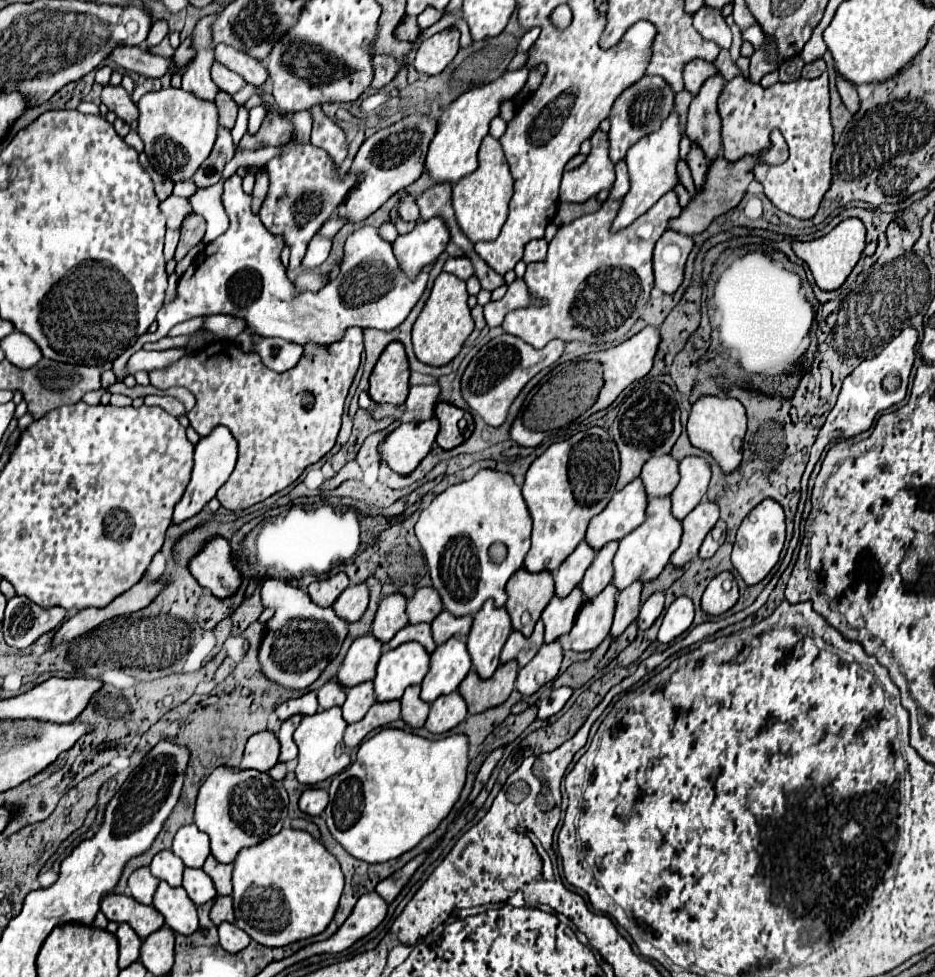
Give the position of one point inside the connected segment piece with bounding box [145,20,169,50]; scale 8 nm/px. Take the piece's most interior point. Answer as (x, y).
(159, 31)

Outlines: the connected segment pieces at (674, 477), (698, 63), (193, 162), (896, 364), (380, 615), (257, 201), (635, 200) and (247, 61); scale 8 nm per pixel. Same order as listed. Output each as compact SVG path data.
M671 454L663 458L651 456L649 462L641 470L641 482L649 498L663 498L675 490L675 482L679 482L679 464L671 462Z
M691 60L685 70L683 70L683 78L685 78L685 90L691 92L693 96L697 96L699 88L703 86L703 82L711 76L715 76L719 70L715 68L715 64L705 62L705 60Z
M167 88L145 94L139 104L139 136L145 144L145 154L155 172L173 182L193 178L195 170L207 160L217 136L217 106L213 102L199 102L193 94L181 88Z
M907 326L903 328L903 332L893 338L887 348L877 354L875 358L869 358L869 360L863 360L845 380L843 380L843 386L841 386L841 392L839 392L839 398L837 398L837 404L833 406L833 410L829 412L827 416L827 422L823 424L823 428L819 430L819 436L817 436L817 442L813 444L811 448L811 454L809 454L809 462L807 462L807 472L813 470L815 462L819 460L823 448L831 442L831 440L837 440L837 438L851 438L863 430L869 430L875 416L883 410L887 410L889 406L893 404L899 404L905 394L907 394L907 386L909 386L909 374L911 374L911 368L913 368L913 362L915 362L915 348L917 348L917 330L913 326Z
M391 594L381 600L373 626L371 626L371 634L379 642L387 644L403 626L407 626L405 604L407 604L407 600L403 594Z
M261 168L255 180L255 188L253 188L253 200L251 200L251 212L257 214L259 206L263 204L263 198L267 194L267 172Z
M671 112L669 118L661 122L661 128L643 136L639 142L635 142L627 152L627 168L631 176L631 190L623 198L623 206L613 222L613 232L627 228L633 224L639 216L643 216L663 194L673 190L679 182L677 178L677 162L679 162L679 142L681 142L681 130L679 130L679 114Z
M219 44L217 60L229 70L233 70L235 74L239 74L251 86L261 86L267 80L267 70L263 62L259 62L257 58L251 58L249 54L243 54L239 50L231 50L229 46Z

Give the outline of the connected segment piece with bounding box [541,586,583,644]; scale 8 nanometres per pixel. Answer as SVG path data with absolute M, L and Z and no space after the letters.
M579 586L567 598L563 600L553 598L547 604L547 608L541 614L541 620L545 624L545 644L551 644L559 636L569 634L581 606L583 606L583 596L581 596Z

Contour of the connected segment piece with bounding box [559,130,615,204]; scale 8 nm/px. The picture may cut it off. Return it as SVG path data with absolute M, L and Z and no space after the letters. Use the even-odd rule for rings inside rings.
M597 130L591 136L591 154L587 156L587 160L571 170L563 174L561 180L561 192L559 192L559 200L561 202L585 202L593 196L597 196L601 190L607 190L613 186L615 182L615 166L609 160L609 142L607 142L607 134Z

